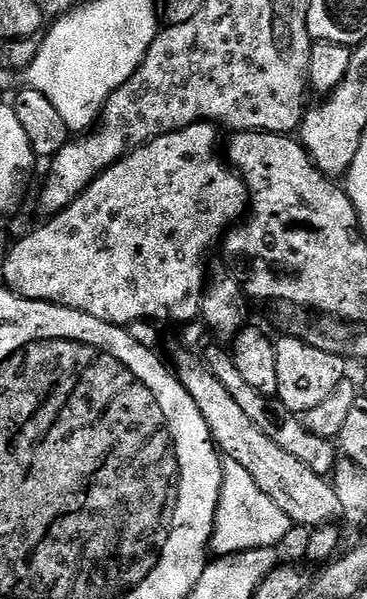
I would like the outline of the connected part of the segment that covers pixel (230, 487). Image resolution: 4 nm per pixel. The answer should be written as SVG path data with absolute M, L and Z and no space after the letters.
M223 460L223 485L215 515L215 532L211 536L209 545L210 551L216 557L232 556L238 552L252 552L254 548L275 548L283 541L285 534L289 534L292 527L285 510L281 510L281 506L277 506L277 502L273 502L273 498L269 498L269 494L265 494L265 490L261 490L257 482L253 482L249 470L244 470L238 462Z

